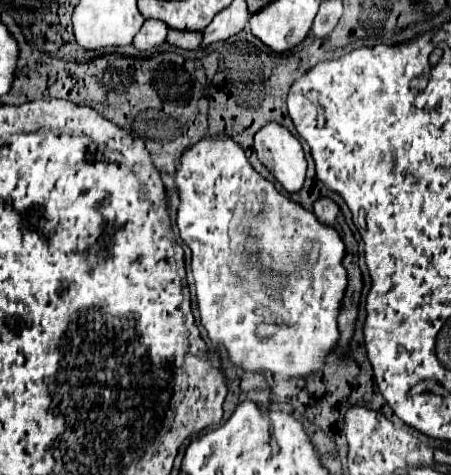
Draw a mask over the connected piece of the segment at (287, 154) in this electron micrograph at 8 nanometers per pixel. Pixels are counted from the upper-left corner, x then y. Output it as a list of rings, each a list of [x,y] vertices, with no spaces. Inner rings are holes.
[[[276,121],[266,123],[254,137],[254,151],[288,193],[304,185],[306,159],[300,141]]]

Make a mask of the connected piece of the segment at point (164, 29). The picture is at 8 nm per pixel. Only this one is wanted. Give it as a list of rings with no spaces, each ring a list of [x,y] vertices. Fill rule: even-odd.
[[[144,21],[142,29],[134,37],[134,47],[140,51],[154,49],[156,45],[166,41],[166,33],[168,33],[168,25],[162,25],[162,21]]]

